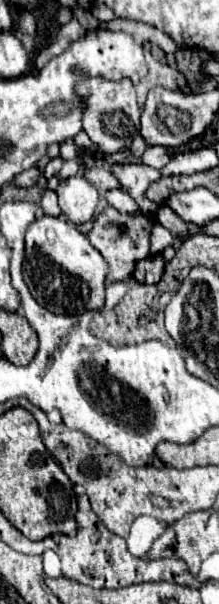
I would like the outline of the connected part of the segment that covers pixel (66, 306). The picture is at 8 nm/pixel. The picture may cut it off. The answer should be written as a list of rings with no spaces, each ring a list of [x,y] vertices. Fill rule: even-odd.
[[[42,216],[28,226],[26,232],[26,260],[24,260],[24,282],[38,304],[54,314],[84,314],[88,310],[100,310],[104,306],[104,280],[108,264],[102,254],[78,232],[74,224],[62,218]]]

